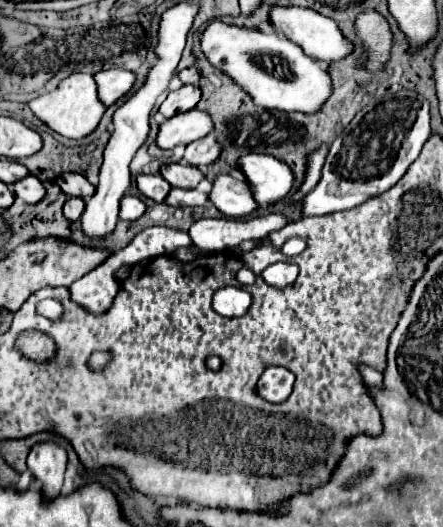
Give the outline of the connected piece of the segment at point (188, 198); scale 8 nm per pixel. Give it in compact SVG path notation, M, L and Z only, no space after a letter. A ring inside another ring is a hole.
M171 189L165 203L173 207L189 207L189 205L207 205L209 201L207 193L201 193L199 189Z

